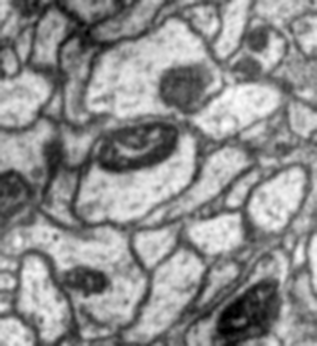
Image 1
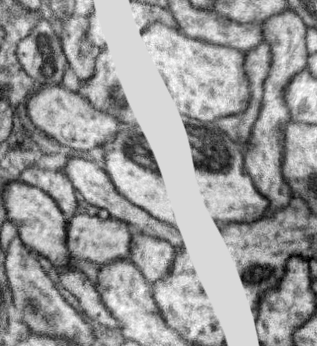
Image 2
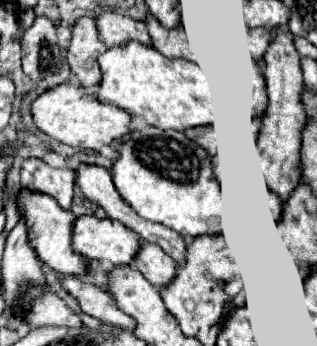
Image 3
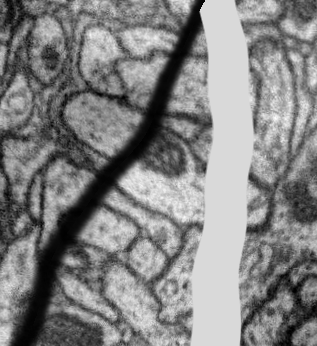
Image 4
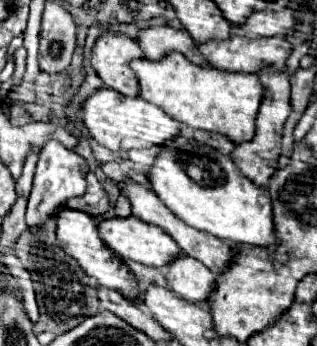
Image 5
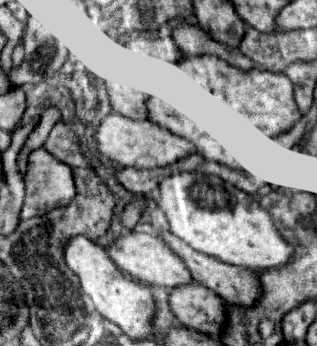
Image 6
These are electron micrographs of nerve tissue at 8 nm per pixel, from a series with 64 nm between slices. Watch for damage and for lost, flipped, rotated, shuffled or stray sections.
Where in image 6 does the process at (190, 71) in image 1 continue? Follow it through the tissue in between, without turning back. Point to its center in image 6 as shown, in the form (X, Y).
(259, 103)

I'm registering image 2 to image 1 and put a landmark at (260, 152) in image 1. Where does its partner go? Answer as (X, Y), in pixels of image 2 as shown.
(39, 157)

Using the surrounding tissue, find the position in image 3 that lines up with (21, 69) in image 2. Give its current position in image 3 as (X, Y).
(20, 67)

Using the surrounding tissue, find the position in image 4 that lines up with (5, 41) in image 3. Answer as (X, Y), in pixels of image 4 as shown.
(9, 43)

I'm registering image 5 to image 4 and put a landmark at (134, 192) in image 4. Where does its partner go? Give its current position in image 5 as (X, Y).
(168, 204)

